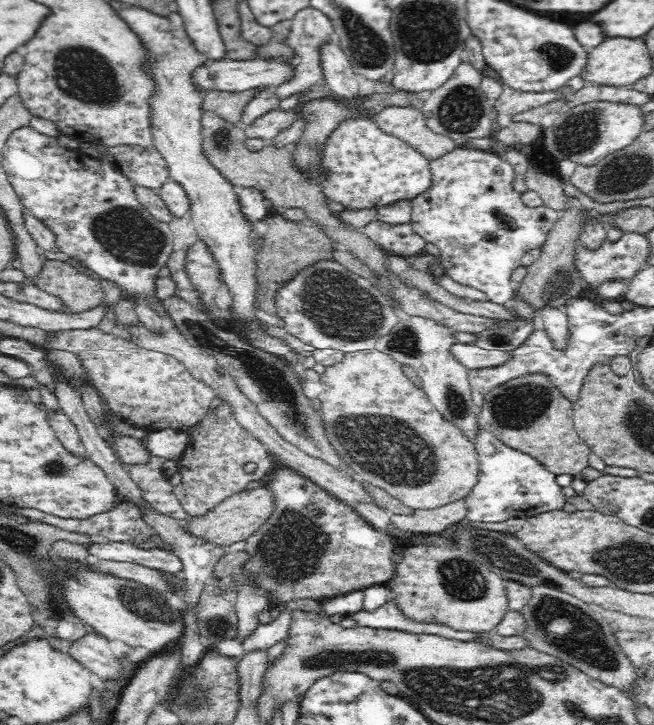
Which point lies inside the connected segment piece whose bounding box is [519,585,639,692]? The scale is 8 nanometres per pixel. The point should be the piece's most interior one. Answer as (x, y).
(556, 623)

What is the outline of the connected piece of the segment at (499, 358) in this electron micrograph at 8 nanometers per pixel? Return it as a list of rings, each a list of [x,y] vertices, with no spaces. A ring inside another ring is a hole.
[[[457,342],[450,348],[450,353],[454,355],[456,361],[462,363],[469,370],[500,366],[510,358],[508,352],[490,351],[472,343]]]

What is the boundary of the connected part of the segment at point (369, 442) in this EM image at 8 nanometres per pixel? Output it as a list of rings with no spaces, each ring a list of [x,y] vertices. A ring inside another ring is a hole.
[[[375,348],[346,353],[341,361],[326,367],[319,381],[323,389],[317,399],[330,445],[354,470],[359,482],[367,487],[384,489],[402,504],[416,510],[436,510],[452,502],[465,501],[478,483],[479,461],[475,444],[438,412],[423,387],[416,386],[406,377],[397,360]]]

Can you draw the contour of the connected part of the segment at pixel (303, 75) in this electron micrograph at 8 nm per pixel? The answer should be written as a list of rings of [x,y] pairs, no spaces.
[[[306,8],[298,11],[294,18],[291,18],[292,26],[290,36],[286,43],[290,45],[298,56],[298,61],[294,66],[294,76],[278,86],[272,86],[272,92],[280,101],[290,98],[292,95],[301,96],[309,91],[314,90],[316,86],[324,83],[323,70],[320,62],[320,46],[324,45],[327,41],[335,38],[333,33],[333,25],[330,18],[328,18],[322,11],[314,8]]]

